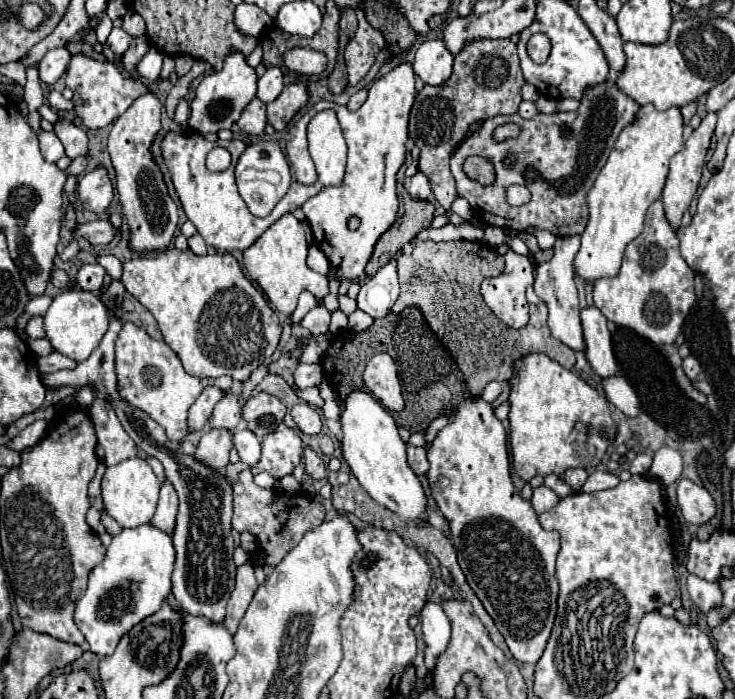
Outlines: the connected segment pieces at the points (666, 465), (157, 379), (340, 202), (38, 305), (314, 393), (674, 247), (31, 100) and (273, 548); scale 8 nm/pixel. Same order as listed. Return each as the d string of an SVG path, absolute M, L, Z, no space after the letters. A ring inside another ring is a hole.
M663 446L653 456L653 466L649 470L649 476L661 482L663 486L669 486L675 480L679 480L681 470L683 470L681 454L669 446Z
M125 322L117 342L115 342L115 372L117 372L117 390L119 396L137 410L143 410L149 418L153 418L159 426L165 428L171 440L183 440L187 436L187 410L203 392L205 386L215 384L221 390L229 390L233 378L195 378L189 376L179 358L171 354L169 346L161 340L153 340L143 328Z
M409 62L397 64L393 70L377 78L369 88L367 102L357 112L347 112L347 106L321 100L311 106L287 132L287 158L291 162L291 170L301 184L313 184L317 180L313 160L307 152L307 136L305 128L309 120L325 110L333 108L337 112L345 142L347 142L347 172L339 186L323 188L317 196L309 198L301 210L313 230L317 246L325 252L331 262L329 278L337 276L339 280L361 278L365 272L365 264L373 252L375 242L381 234L395 222L399 200L395 192L395 176L405 162L405 142L407 142L407 122L409 112L415 102L415 74ZM359 216L361 226L357 230L347 230L347 218Z
M37 296L37 298L31 298L29 300L29 304L27 304L27 308L25 308L25 314L19 318L19 330L23 330L25 328L25 324L27 324L27 320L31 318L31 316L43 316L45 312L47 312L47 308L49 308L49 304L53 302L53 298L51 296Z
M312 387L308 389L295 389L295 393L305 400L308 404L312 406L317 406L317 408L321 408L323 405L323 399L319 394L319 390L317 387Z
M657 200L645 216L645 230L625 248L617 276L595 280L593 302L617 326L625 326L653 344L673 344L689 308L695 304L693 270L679 254L679 238Z
M35 64L27 66L27 84L25 84L23 100L29 106L29 126L33 130L37 130L39 122L41 122L41 116L37 114L37 108L43 104L43 90L41 90L41 82L39 82L37 66Z
M251 470L239 474L237 482L233 484L233 528L245 530L257 536L259 546L265 550L267 564L279 564L283 556L297 546L297 540L309 532L309 528L317 528L325 518L325 508L321 502L307 498L303 494L287 496L283 492L263 490L253 484Z

